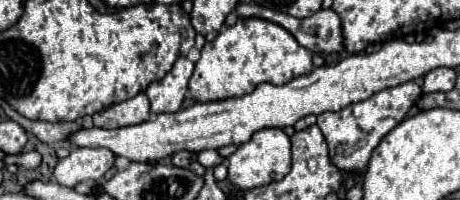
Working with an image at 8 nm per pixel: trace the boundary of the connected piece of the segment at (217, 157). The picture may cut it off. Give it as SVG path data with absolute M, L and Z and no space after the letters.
M208 149L208 151L198 153L198 163L204 167L216 167L216 165L224 163L224 157L216 149Z

